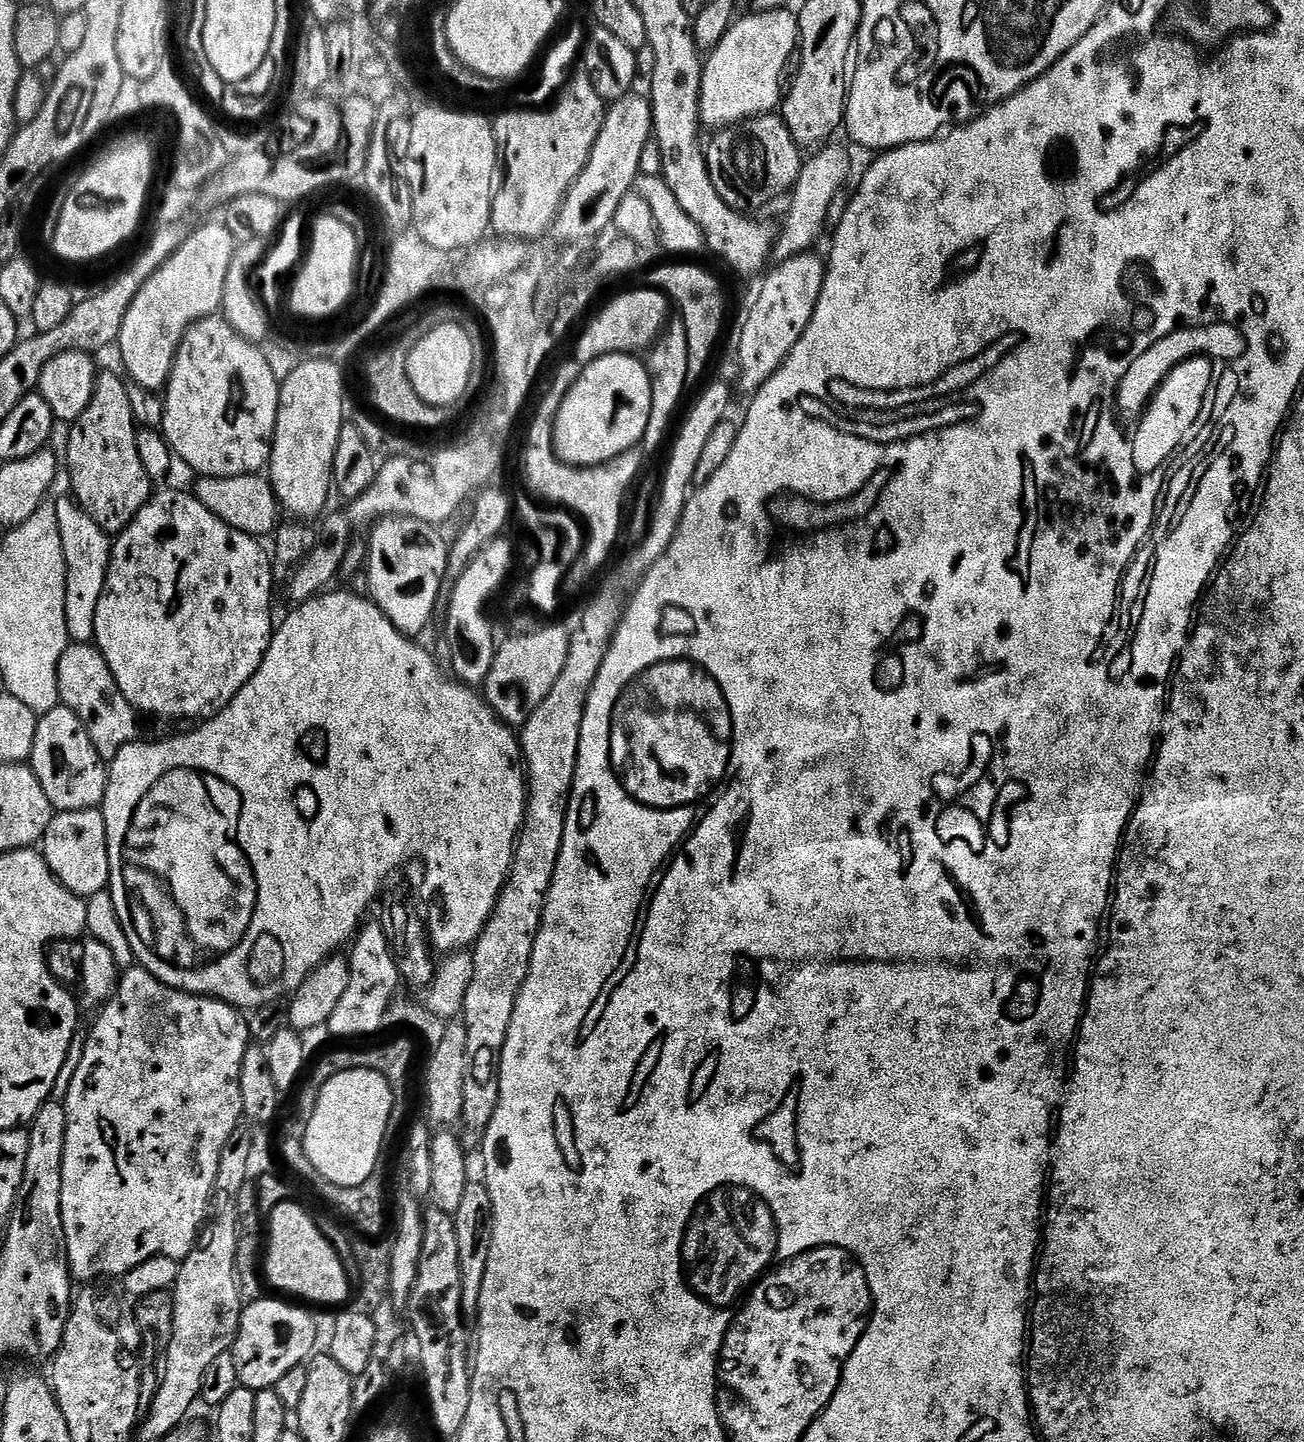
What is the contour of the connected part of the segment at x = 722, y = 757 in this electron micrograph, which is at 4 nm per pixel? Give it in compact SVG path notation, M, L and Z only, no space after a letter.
M660 656L660 660L644 664L640 672L632 672L632 676L620 684L620 692L616 692L616 700L612 700L612 712L608 712L608 772L612 772L616 788L624 792L624 800L632 800L632 804L644 808L644 812L660 812L660 816L668 816L668 812L676 812L676 816L684 816L684 812L700 812L700 808L708 808L708 804L720 796L720 788L728 784L728 776L732 776L732 760L736 760L736 712L732 712L732 700L728 700L720 676L716 676L704 660L696 660L696 656Z

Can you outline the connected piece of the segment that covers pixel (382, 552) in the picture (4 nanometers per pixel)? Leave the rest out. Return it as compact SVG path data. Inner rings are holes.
M402 516L380 520L367 537L367 595L409 638L419 637L419 632L431 622L440 600L440 587L446 583L450 544L438 533L426 522Z

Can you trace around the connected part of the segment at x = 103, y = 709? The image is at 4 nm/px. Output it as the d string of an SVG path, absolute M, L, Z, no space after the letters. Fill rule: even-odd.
M69 643L65 648L58 662L58 694L60 704L78 714L82 726L86 726L90 742L94 742L94 750L98 750L101 760L111 762L127 744L137 739L138 713L130 702L126 702L100 649L91 643Z

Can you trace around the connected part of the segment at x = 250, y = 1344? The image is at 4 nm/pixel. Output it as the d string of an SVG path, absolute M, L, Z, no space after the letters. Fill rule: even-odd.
M256 1300L240 1313L240 1329L232 1344L234 1370L238 1370L239 1387L249 1388L252 1392L261 1392L263 1388L275 1388L283 1376L287 1376L294 1366L304 1364L313 1355L316 1344L316 1324L308 1312L295 1308L292 1304L283 1304L280 1300Z

